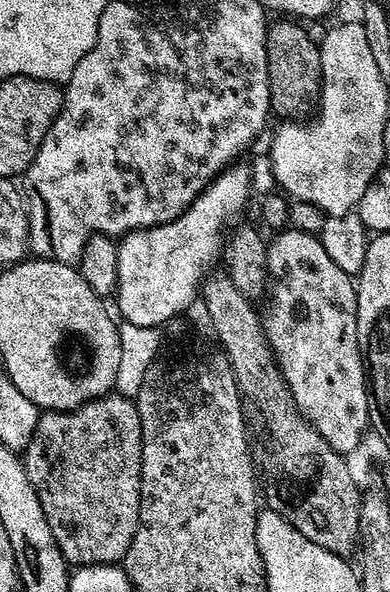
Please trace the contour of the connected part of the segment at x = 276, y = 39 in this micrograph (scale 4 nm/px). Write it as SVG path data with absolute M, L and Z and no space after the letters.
M275 18L267 26L267 65L272 113L279 118L303 118L318 105L323 89L319 44L291 18Z

